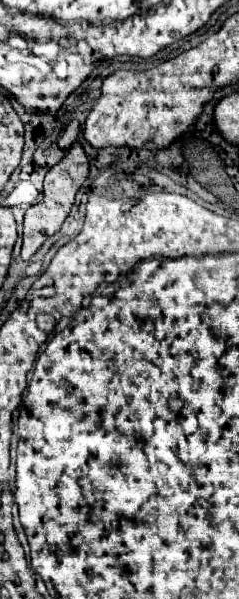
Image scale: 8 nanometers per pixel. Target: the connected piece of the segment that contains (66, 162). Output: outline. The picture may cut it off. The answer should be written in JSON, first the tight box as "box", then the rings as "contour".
{"box":[21,143,89,261],"contour":[[[79,143],[71,145],[71,149],[67,151],[67,155],[63,157],[63,161],[59,161],[55,167],[49,169],[49,173],[45,175],[45,189],[43,189],[43,201],[27,207],[25,211],[25,225],[23,225],[23,249],[21,249],[21,259],[29,261],[37,249],[43,245],[43,241],[51,235],[55,235],[63,221],[67,219],[71,205],[75,201],[75,193],[79,191],[79,187],[83,185],[85,177],[89,173],[89,161],[87,155],[83,151],[83,147]]]}

